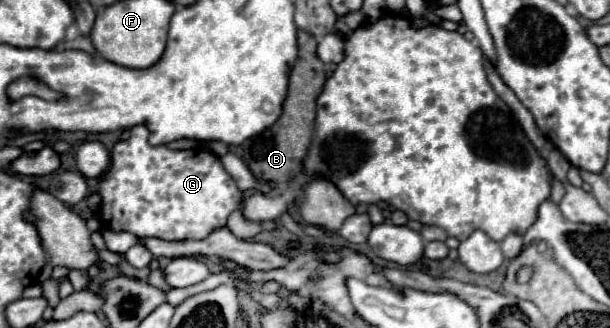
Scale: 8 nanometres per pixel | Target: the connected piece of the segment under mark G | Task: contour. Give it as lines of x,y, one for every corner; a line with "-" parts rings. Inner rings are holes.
145,125
131,129
131,137
119,141
111,151
111,165
107,173
99,179
101,195
101,219
109,231
129,231
139,239
157,237
167,241
183,239
205,239
219,223
227,223
227,217
241,203
241,191
235,181
223,169
217,155
203,149
189,151
171,151
165,145
153,147
147,141
149,131

